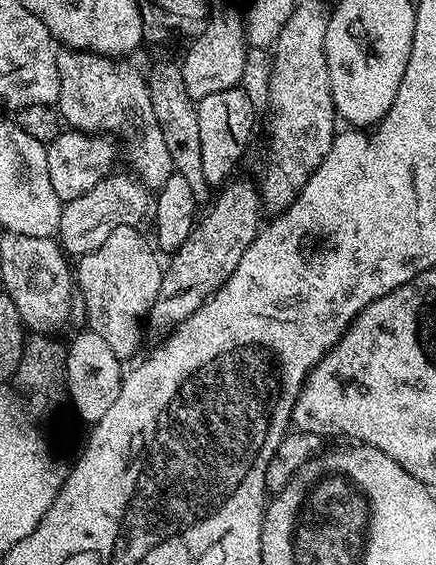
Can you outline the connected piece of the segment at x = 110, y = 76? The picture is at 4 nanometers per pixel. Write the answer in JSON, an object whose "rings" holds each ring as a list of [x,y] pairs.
{"rings":[[[64,49],[57,54],[58,81],[60,82],[60,96],[55,106],[60,112],[60,118],[71,130],[87,131],[89,133],[108,133],[116,131],[122,125],[139,125],[132,133],[132,147],[128,151],[130,168],[149,189],[159,189],[169,179],[174,168],[170,151],[163,140],[162,131],[158,128],[154,105],[150,100],[148,80],[142,71],[128,64],[127,60],[110,55],[93,55],[90,51],[74,51]]]}

